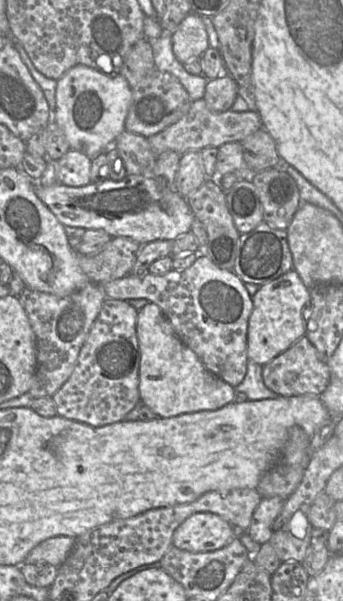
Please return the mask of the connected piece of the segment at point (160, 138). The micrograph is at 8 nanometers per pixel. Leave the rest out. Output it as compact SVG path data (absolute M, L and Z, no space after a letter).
M202 98L193 101L187 114L180 120L146 139L157 156L169 150L183 155L186 152L200 151L206 147L218 148L225 143L241 142L260 128L262 128L262 122L257 112L250 110L235 112L231 109L225 112L215 112L208 108Z

